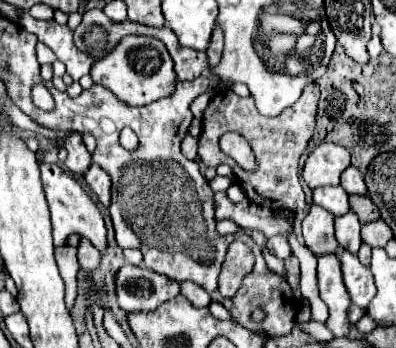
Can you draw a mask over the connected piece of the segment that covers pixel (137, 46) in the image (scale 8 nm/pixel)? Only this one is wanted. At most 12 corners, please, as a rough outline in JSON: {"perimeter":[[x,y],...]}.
{"perimeter":[[124,36],[92,64],[94,84],[130,106],[170,96],[166,46]]}

